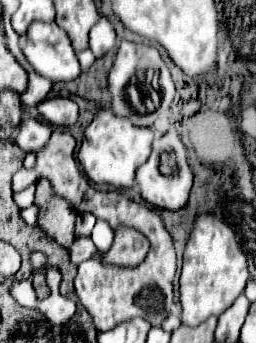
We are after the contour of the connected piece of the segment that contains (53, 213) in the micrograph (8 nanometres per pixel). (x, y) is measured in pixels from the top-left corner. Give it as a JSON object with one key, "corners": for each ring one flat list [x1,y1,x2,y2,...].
{"corners":[[41,179,41,190,36,190,34,202,40,206,40,228,68,248,76,237,77,213,72,204,54,194,47,179]]}

